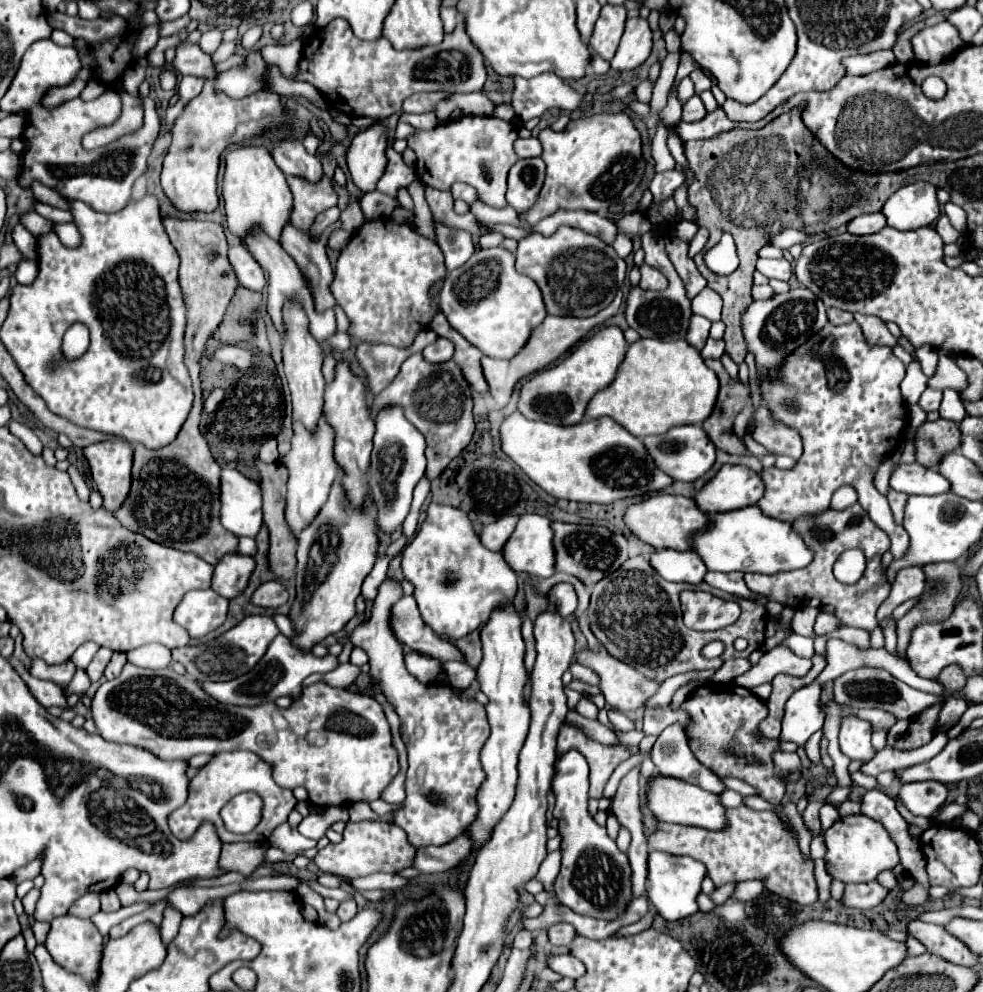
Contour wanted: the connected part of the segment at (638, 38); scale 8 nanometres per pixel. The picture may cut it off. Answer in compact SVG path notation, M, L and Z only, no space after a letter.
M643 17L627 19L619 49L610 61L611 69L613 71L637 69L651 55L651 47L653 47L653 33L649 29L649 23Z

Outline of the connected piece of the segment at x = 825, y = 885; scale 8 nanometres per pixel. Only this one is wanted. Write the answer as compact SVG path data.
M823 859L815 861L815 878L817 879L819 900L827 902L831 898L832 877L826 872Z

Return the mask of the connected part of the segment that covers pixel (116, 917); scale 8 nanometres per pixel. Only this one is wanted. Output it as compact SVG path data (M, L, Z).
M135 903L135 905L129 905L129 907L121 907L121 909L115 911L115 913L99 911L99 913L95 913L95 915L91 917L91 923L99 929L99 933L101 933L103 937L107 937L109 929L111 929L113 925L119 925L123 919L127 919L127 917L131 917L131 915L135 915L135 913L141 913L141 911L147 909L147 907L149 907L149 903Z

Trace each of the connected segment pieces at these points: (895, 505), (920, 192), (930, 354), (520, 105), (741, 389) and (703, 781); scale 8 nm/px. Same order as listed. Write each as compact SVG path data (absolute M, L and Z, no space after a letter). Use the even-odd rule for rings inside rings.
M889 491L887 495L889 499L889 507L893 511L893 517L895 517L895 523L903 523L903 509L905 509L905 501L907 501L907 495L905 493L897 493L897 491Z
M917 181L895 191L883 205L887 225L895 229L917 229L931 225L939 217L939 203L935 187L925 181Z
M923 345L917 349L917 359L923 367L923 373L927 377L931 377L935 373L935 367L937 367L937 351L931 345Z
M541 73L537 77L525 79L525 77L513 77L514 91L513 91L513 109L517 113L517 117L521 121L529 121L535 117L541 117L547 109L557 107L557 109L569 109L575 111L577 105L581 103L581 95L577 95L577 91L561 77L557 77L555 73Z
M707 359L705 363L717 373L721 387L713 413L703 421L703 431L709 435L709 439L717 449L723 449L733 455L747 455L749 453L747 447L735 437L732 429L737 413L749 401L749 385L743 385L741 381L733 381L727 375L721 361Z
M671 725L659 735L653 745L651 759L661 775L677 777L711 793L721 793L725 789L715 773L711 769L705 769L705 765L693 757L681 725Z

